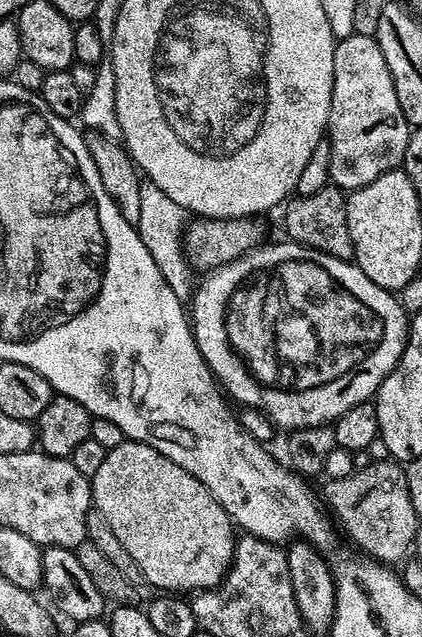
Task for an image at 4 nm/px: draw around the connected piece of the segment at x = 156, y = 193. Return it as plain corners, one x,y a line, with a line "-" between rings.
142,179
139,191
140,213
136,224
137,235
140,236
141,241
151,253
151,258
166,280
167,286
171,288
175,296
179,297
182,304
188,303
192,299
195,288
193,283
191,284
193,272
184,254
187,212
149,179

